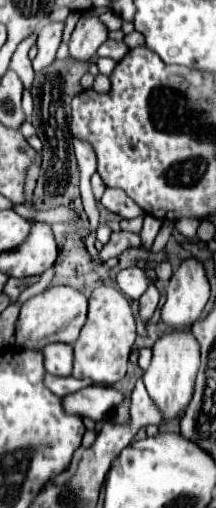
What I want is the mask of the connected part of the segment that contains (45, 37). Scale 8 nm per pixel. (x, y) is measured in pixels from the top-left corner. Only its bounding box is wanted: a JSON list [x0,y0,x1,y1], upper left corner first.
[32,22,64,74]

